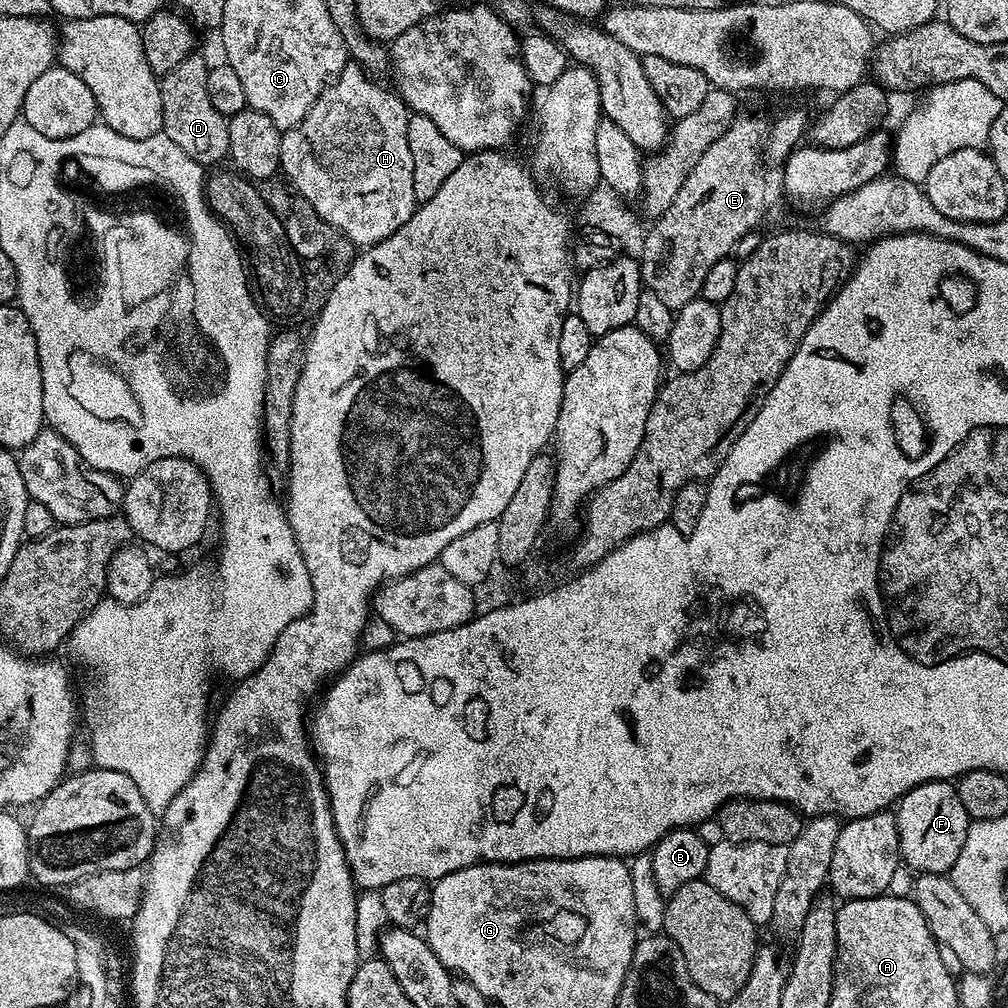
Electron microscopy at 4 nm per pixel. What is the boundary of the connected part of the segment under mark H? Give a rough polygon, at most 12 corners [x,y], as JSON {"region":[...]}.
{"region":[[349,62],[280,169],[353,246],[417,210],[408,105]]}

